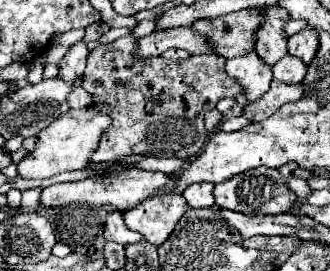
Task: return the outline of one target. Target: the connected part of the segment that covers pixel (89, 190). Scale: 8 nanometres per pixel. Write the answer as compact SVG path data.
M121 170L113 174L103 174L103 176L93 176L81 182L67 182L67 184L55 184L45 190L41 190L41 206L43 208L59 208L67 206L71 202L81 202L81 204L93 204L93 206L103 206L111 204L121 212L127 212L129 208L135 208L143 200L151 198L157 190L161 190L171 178L163 172L147 172L147 170Z

